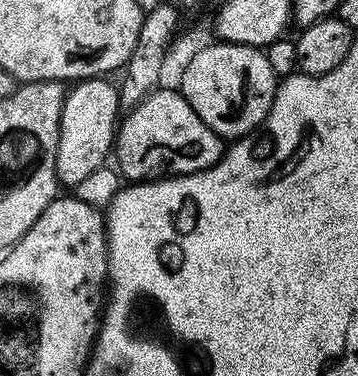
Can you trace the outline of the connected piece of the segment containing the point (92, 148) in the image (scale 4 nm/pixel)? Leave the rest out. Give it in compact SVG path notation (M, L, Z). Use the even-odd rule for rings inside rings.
M105 77L95 79L83 79L74 82L68 88L61 114L61 132L59 133L59 145L57 146L57 182L69 187L77 187L85 183L105 163L105 158L110 158L115 147L115 132L119 126L119 108L121 96L116 86L109 84Z

